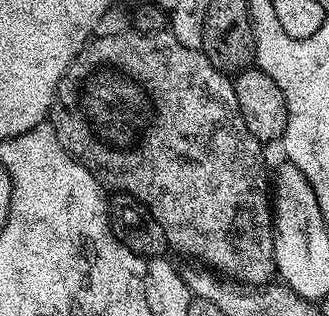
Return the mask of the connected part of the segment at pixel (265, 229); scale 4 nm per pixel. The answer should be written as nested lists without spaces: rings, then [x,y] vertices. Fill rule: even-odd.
[[[128,29],[128,30],[125,30],[125,31],[123,31],[123,32],[121,32],[121,33],[119,33],[119,34],[118,34],[118,35],[117,35],[117,36],[103,36],[103,35],[97,35],[97,36],[96,36],[96,37],[93,37],[93,38],[90,38],[90,40],[89,40],[89,42],[88,42],[88,43],[86,43],[86,45],[85,45],[85,48],[83,48],[83,50],[81,50],[81,51],[80,51],[80,52],[79,52],[79,53],[78,53],[78,55],[77,55],[77,56],[75,56],[75,57],[74,57],[74,59],[72,59],[72,61],[70,61],[70,62],[69,62],[69,65],[68,65],[68,67],[66,67],[66,68],[65,68],[65,72],[64,72],[64,73],[63,73],[63,77],[62,77],[62,78],[61,78],[61,80],[60,80],[60,81],[59,81],[59,85],[58,85],[58,86],[57,86],[57,91],[56,91],[56,93],[54,93],[54,94],[53,94],[53,106],[52,106],[52,107],[50,107],[50,108],[49,108],[49,113],[48,113],[48,116],[47,116],[47,121],[48,121],[48,122],[49,122],[49,124],[51,124],[51,125],[52,125],[52,126],[53,126],[53,128],[54,128],[54,129],[55,129],[55,137],[59,137],[59,145],[63,145],[63,149],[64,149],[64,150],[65,150],[65,152],[67,152],[67,153],[68,153],[68,154],[69,154],[69,156],[70,156],[70,157],[72,157],[72,159],[74,159],[74,160],[75,160],[75,161],[79,161],[79,162],[80,162],[80,163],[81,163],[81,164],[82,164],[82,165],[83,165],[83,166],[85,166],[85,167],[86,167],[86,168],[87,168],[87,169],[88,169],[88,170],[89,170],[89,172],[91,172],[91,174],[93,174],[93,176],[94,176],[94,177],[96,177],[96,179],[97,179],[97,181],[98,181],[98,183],[100,183],[100,184],[101,184],[101,186],[102,186],[102,188],[105,188],[105,189],[108,189],[108,190],[109,190],[109,191],[110,191],[110,192],[113,192],[113,193],[124,193],[124,194],[126,194],[126,195],[134,195],[134,196],[135,196],[135,198],[137,198],[137,199],[138,199],[138,200],[139,200],[139,202],[140,202],[140,203],[141,203],[141,204],[142,204],[142,205],[143,205],[143,206],[144,206],[144,207],[145,207],[145,208],[146,208],[146,209],[147,209],[147,210],[148,210],[148,211],[149,211],[149,212],[150,212],[150,213],[151,213],[151,217],[155,217],[155,218],[156,218],[156,219],[157,219],[157,220],[158,220],[158,221],[159,221],[159,225],[163,225],[163,233],[164,233],[164,234],[165,234],[165,242],[166,242],[166,244],[168,244],[168,246],[169,246],[169,247],[170,247],[170,248],[172,248],[172,247],[175,247],[175,248],[176,248],[176,249],[177,249],[177,250],[179,250],[179,251],[186,251],[186,253],[187,253],[187,254],[189,254],[189,255],[194,255],[194,257],[195,257],[195,258],[197,258],[197,259],[194,259],[194,260],[197,260],[197,261],[200,261],[200,262],[201,262],[201,263],[202,263],[202,264],[204,264],[204,266],[205,266],[205,267],[206,267],[206,268],[209,268],[209,269],[212,269],[212,270],[213,270],[213,271],[214,271],[214,272],[217,272],[217,273],[220,273],[220,274],[221,274],[221,275],[222,275],[222,276],[225,276],[225,277],[228,277],[228,278],[230,278],[230,279],[236,279],[236,280],[237,280],[237,282],[239,282],[239,283],[255,283],[255,284],[259,284],[259,283],[267,283],[267,282],[270,282],[270,280],[272,280],[272,279],[273,279],[273,278],[274,278],[274,275],[275,275],[275,268],[274,268],[274,266],[273,266],[273,212],[272,212],[272,210],[271,210],[271,183],[270,183],[270,180],[269,180],[269,179],[268,179],[268,178],[267,178],[267,171],[266,171],[266,175],[265,175],[265,155],[264,155],[264,153],[263,153],[263,152],[261,152],[261,151],[264,151],[264,150],[263,150],[263,144],[262,144],[262,143],[261,143],[261,142],[260,142],[260,141],[259,141],[259,140],[258,140],[258,139],[257,139],[257,138],[256,138],[256,137],[255,137],[255,136],[253,136],[253,134],[252,134],[252,133],[251,133],[251,129],[247,129],[247,125],[246,125],[246,124],[245,124],[245,122],[244,122],[244,121],[243,121],[243,117],[242,117],[242,116],[241,116],[241,114],[240,114],[240,113],[239,113],[239,101],[235,101],[235,89],[234,89],[234,88],[233,88],[233,79],[232,79],[232,78],[230,78],[230,76],[229,76],[229,75],[228,75],[228,74],[226,74],[226,72],[223,72],[223,71],[217,71],[217,70],[216,70],[216,69],[215,69],[215,65],[211,65],[211,61],[207,61],[207,57],[206,57],[206,56],[205,56],[205,54],[204,54],[204,53],[203,53],[203,52],[201,52],[201,51],[200,51],[200,50],[199,50],[199,51],[196,51],[196,50],[195,50],[195,49],[187,49],[187,45],[179,45],[179,41],[175,41],[175,37],[174,37],[174,36],[173,36],[173,35],[172,35],[172,34],[171,34],[171,33],[170,33],[170,32],[169,32],[169,31],[168,31],[168,30],[163,30],[163,31],[159,31],[159,32],[155,32],[155,33],[153,33],[153,34],[152,34],[152,35],[144,35],[144,34],[143,34],[143,33],[139,33],[139,32],[137,32],[137,31],[134,31],[134,30],[132,30],[132,29]]]

